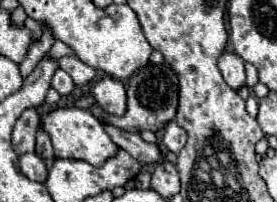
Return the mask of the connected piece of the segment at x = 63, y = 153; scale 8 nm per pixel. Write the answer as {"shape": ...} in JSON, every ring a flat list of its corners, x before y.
{"shape":[[77,107,55,109,41,117,41,127,49,133,57,159,81,159,93,167,101,167,101,163,105,163,119,151,119,147,105,133,101,121,91,111,85,109,77,109]]}

